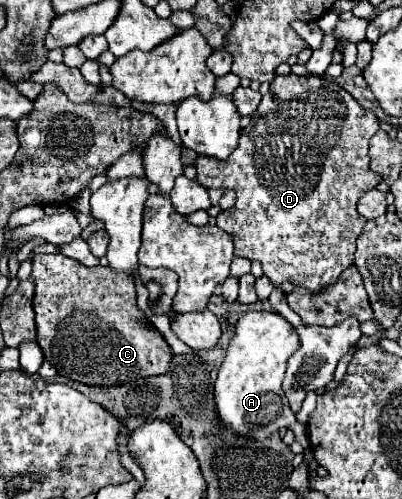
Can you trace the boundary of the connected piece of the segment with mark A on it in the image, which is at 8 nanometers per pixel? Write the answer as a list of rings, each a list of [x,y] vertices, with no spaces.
[[[247,311],[239,317],[227,355],[215,381],[215,413],[225,429],[231,429],[249,441],[267,441],[279,427],[293,431],[304,449],[310,447],[305,425],[297,421],[287,397],[283,395],[283,377],[287,359],[299,349],[299,337],[291,323],[275,311]]]

